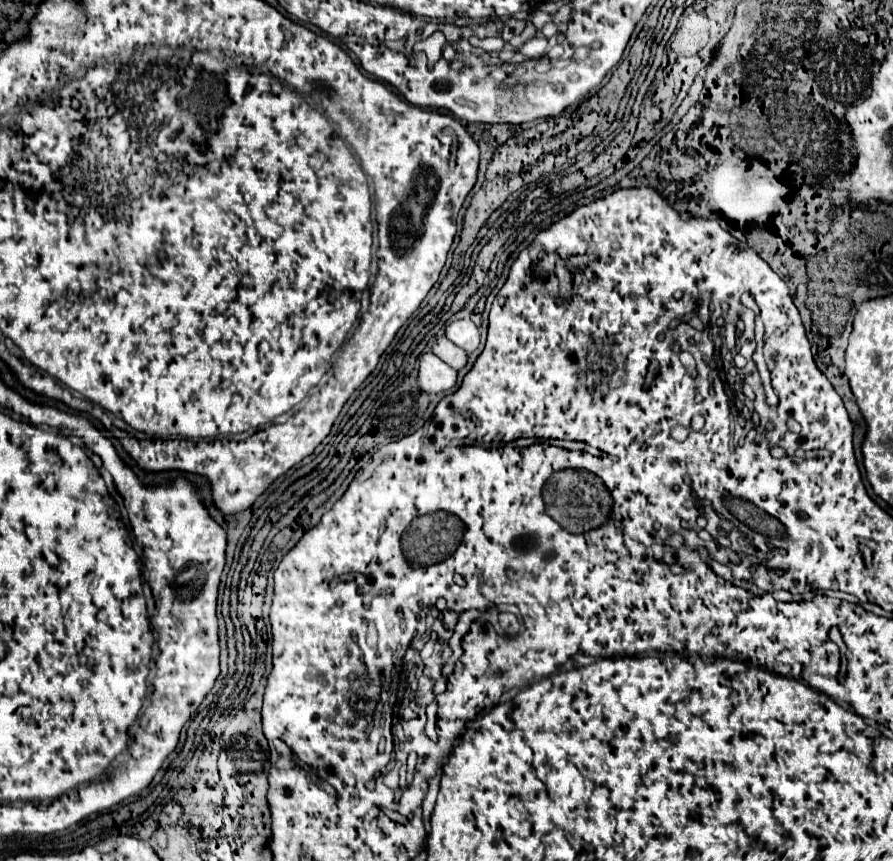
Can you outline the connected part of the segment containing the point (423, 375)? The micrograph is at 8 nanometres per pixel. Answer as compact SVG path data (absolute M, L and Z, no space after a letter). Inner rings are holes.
M432 351L420 357L420 375L418 385L426 393L444 393L456 385L456 371L446 365Z

